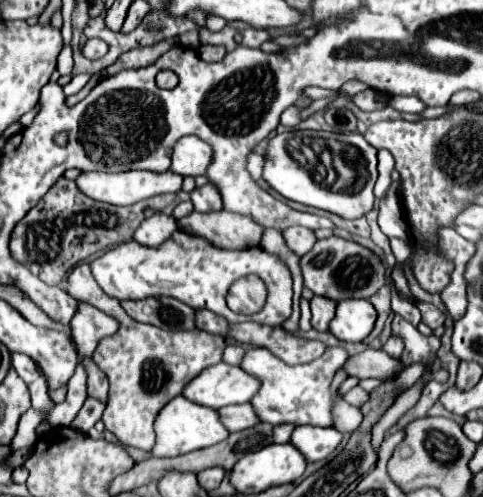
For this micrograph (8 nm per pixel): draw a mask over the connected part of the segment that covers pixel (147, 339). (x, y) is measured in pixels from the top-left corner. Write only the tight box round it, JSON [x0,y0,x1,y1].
[66,262,226,450]

